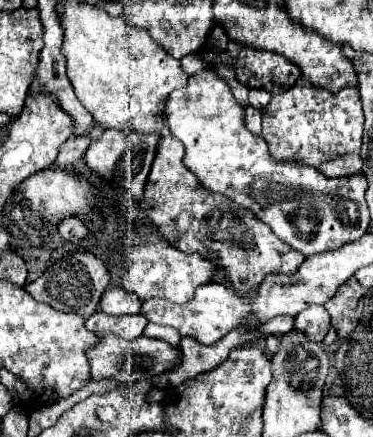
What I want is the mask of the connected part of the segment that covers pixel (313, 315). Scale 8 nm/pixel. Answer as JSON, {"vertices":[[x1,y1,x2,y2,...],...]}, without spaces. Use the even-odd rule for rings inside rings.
{"vertices":[[309,306,295,318,295,328,309,334,315,342,323,342,325,334,331,328,331,320,323,306]]}

